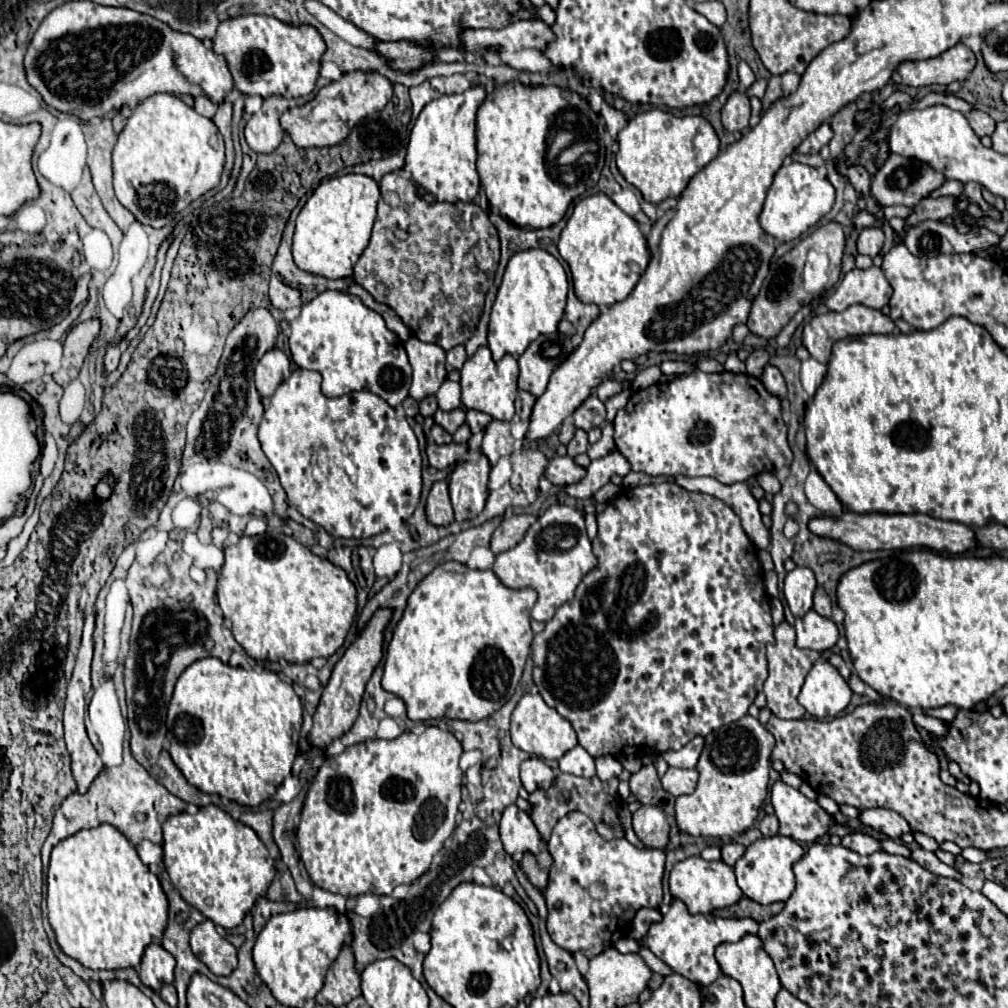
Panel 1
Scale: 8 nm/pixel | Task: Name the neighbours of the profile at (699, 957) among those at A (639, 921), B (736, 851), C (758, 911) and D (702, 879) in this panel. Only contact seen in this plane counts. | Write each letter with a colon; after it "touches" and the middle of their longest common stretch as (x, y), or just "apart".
A: touches (649, 926)
B: apart
C: touches (735, 917)
D: touches (687, 908)

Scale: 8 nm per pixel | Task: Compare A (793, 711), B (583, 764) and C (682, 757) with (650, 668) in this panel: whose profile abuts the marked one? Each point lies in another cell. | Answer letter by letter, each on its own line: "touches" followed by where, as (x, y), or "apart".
A: touches (766, 658)
B: touches (586, 751)
C: touches (684, 745)

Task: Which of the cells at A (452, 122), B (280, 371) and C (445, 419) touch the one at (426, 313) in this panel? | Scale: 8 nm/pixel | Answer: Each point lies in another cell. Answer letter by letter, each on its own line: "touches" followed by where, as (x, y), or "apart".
A: touches (432, 194)
B: apart
C: apart

